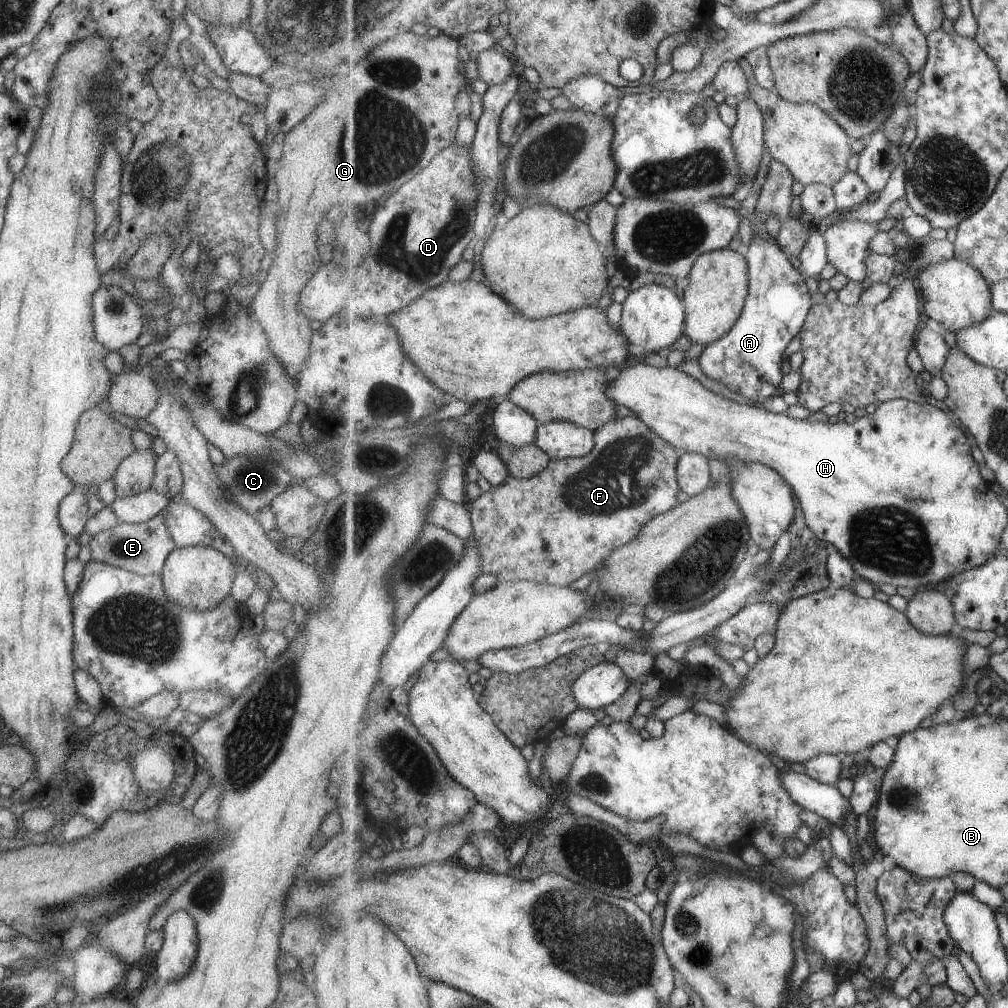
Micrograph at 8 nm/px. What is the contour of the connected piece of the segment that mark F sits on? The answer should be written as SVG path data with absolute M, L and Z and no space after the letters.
M638 415L614 418L606 426L602 426L601 429L595 431L595 434L597 435L597 445L590 454L583 457L553 459L548 468L545 468L540 474L534 475L531 479L519 479L512 475L503 485L497 488L494 487L491 491L484 492L469 504L475 524L474 537L476 538L476 542L478 542L478 546L480 546L480 552L482 552L485 574L497 576L500 583L527 580L544 584L570 586L583 576L590 574L596 567L601 567L618 548L622 548L624 544L632 542L638 534L641 534L642 528L648 522L661 514L668 514L668 512L680 506L678 494L682 491L682 486L679 482L678 466L682 460L683 453L677 446L674 446L674 443L662 438L662 435L658 434L658 431L648 426Z

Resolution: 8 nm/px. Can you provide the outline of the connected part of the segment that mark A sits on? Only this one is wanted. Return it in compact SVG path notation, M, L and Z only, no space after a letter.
M760 233L756 235L747 254L750 263L750 294L740 320L736 326L724 338L716 340L705 348L699 362L703 372L734 392L738 392L756 404L766 404L770 398L784 394L782 380L787 372L786 348L792 344L792 340L805 329L809 314L813 309L812 294L808 284L808 278L800 272L792 262L785 250L779 244L779 240Z

